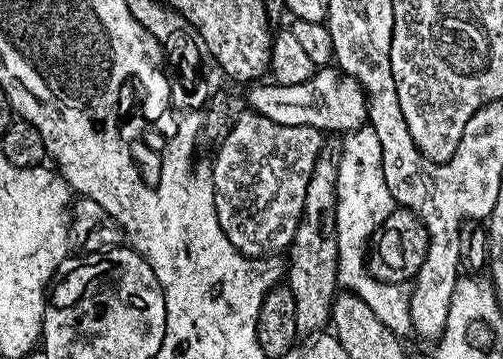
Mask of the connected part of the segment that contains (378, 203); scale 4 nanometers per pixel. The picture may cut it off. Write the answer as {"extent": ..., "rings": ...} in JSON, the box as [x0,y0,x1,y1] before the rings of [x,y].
{"extent":[335,125,411,333],"rings":[[[369,125],[346,132],[342,139],[343,156],[337,159],[335,172],[335,228],[339,231],[339,274],[337,279],[342,286],[343,283],[347,286],[344,288],[350,294],[361,297],[361,301],[365,301],[365,305],[369,305],[369,309],[373,309],[373,313],[377,313],[377,317],[389,330],[403,333],[403,330],[408,330],[411,327],[411,309],[404,292],[403,295],[399,292],[402,291],[400,284],[383,283],[379,279],[374,279],[365,262],[365,252],[368,250],[367,238],[370,235],[372,238],[378,232],[385,221],[385,217],[389,217],[389,213],[395,210],[397,206],[395,198],[391,195],[389,185],[385,185],[385,173],[381,161],[381,141],[377,141],[377,133]]]}

